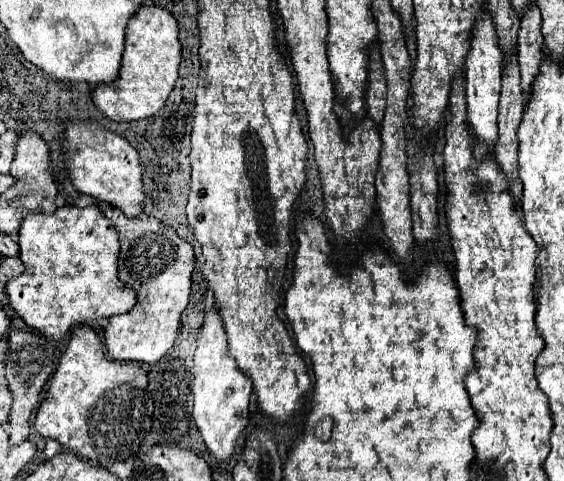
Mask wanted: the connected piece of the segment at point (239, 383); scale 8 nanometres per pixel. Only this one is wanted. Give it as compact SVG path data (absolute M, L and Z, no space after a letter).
M214 308L208 312L204 326L200 328L192 374L194 374L194 382L192 382L194 422L202 434L206 448L214 454L214 458L220 462L230 462L248 424L252 386L250 380L240 372L236 362L226 352L226 334L222 328L222 320L220 316L216 316Z

